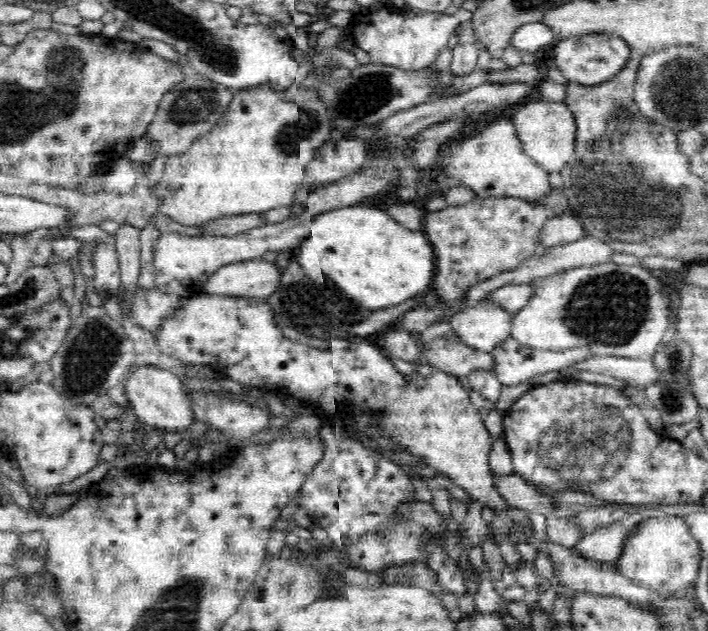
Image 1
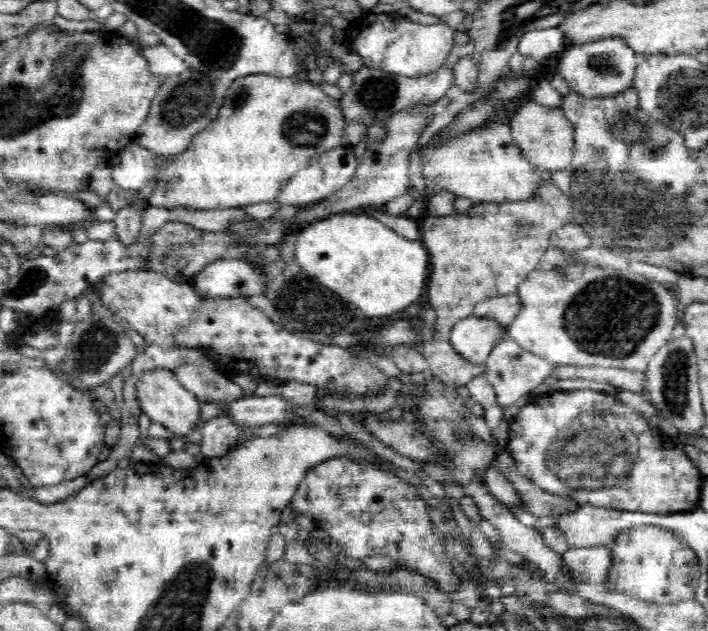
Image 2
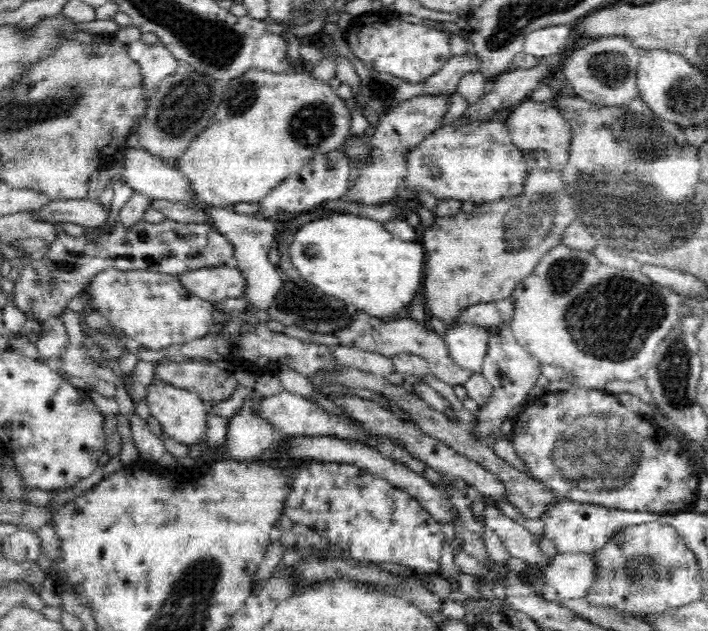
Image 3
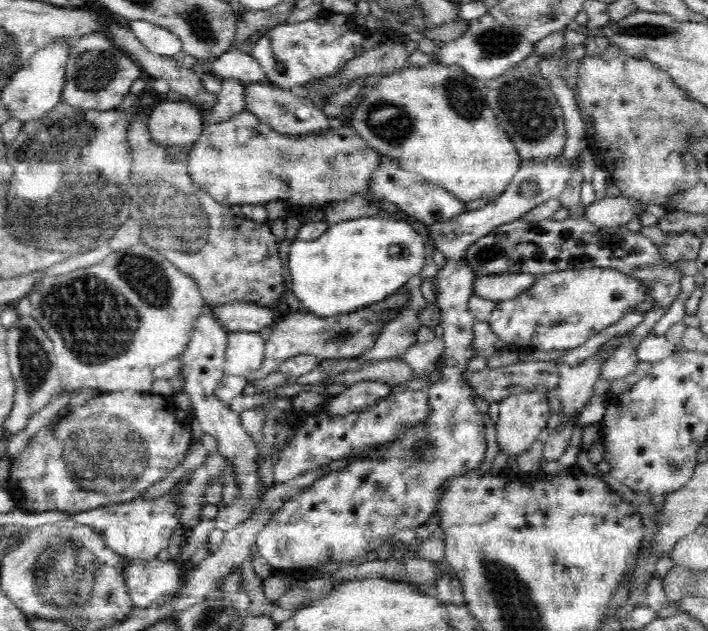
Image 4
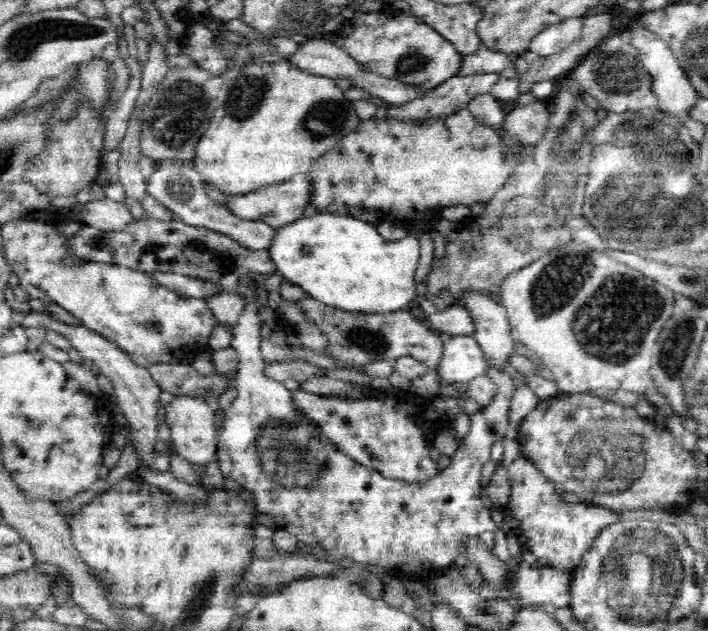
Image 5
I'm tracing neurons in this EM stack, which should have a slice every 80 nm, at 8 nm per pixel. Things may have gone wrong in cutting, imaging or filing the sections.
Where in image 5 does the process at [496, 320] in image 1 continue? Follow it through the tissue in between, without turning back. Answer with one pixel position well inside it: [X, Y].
[462, 361]

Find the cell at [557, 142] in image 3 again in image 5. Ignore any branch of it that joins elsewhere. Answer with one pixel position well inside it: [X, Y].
[525, 125]

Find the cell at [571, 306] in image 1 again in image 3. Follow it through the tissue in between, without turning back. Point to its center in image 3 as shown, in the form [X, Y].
[601, 324]

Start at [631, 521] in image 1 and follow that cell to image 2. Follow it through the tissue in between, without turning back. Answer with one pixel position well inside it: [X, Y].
[589, 565]

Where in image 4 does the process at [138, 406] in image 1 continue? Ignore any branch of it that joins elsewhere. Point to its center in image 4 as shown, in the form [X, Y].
[521, 417]

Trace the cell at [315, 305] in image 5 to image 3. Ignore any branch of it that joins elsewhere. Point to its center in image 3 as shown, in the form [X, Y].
[367, 333]

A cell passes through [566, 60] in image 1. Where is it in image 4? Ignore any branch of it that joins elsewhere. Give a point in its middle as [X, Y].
[98, 76]

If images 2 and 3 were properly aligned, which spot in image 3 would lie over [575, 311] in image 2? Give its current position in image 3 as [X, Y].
[575, 311]

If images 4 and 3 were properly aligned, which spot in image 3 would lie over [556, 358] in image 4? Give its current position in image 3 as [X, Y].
[151, 358]

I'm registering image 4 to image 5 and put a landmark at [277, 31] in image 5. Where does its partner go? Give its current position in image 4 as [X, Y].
[430, 31]

